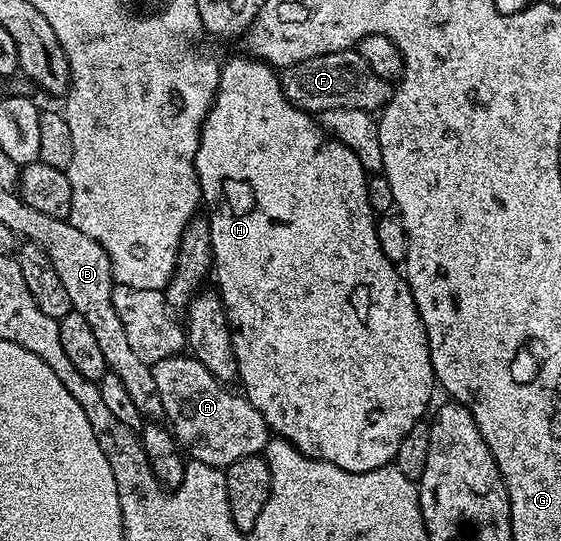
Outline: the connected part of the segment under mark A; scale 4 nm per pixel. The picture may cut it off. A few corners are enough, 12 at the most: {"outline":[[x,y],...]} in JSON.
{"outline":[[197,358],[152,371],[192,462],[263,455],[270,431],[243,393]]}

